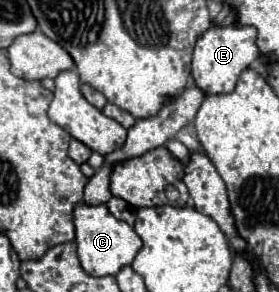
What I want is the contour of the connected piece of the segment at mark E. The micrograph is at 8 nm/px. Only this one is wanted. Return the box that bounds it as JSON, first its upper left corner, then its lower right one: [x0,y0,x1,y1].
[191,23,257,95]

